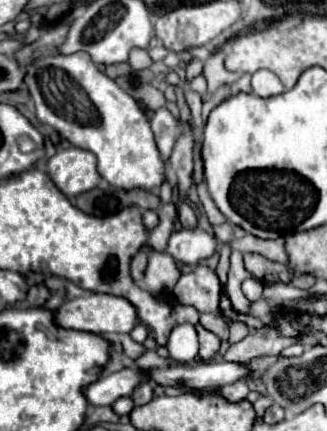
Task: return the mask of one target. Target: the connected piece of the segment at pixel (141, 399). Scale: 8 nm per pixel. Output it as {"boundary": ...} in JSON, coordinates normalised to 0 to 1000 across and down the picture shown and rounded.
{"boundary":[[[437,884],[437,889],[425,889],[425,898],[407,907],[407,930],[413,930],[413,940],[443,940],[450,930],[462,930],[468,926],[468,903],[462,903],[462,893],[456,893],[456,884]]]}

